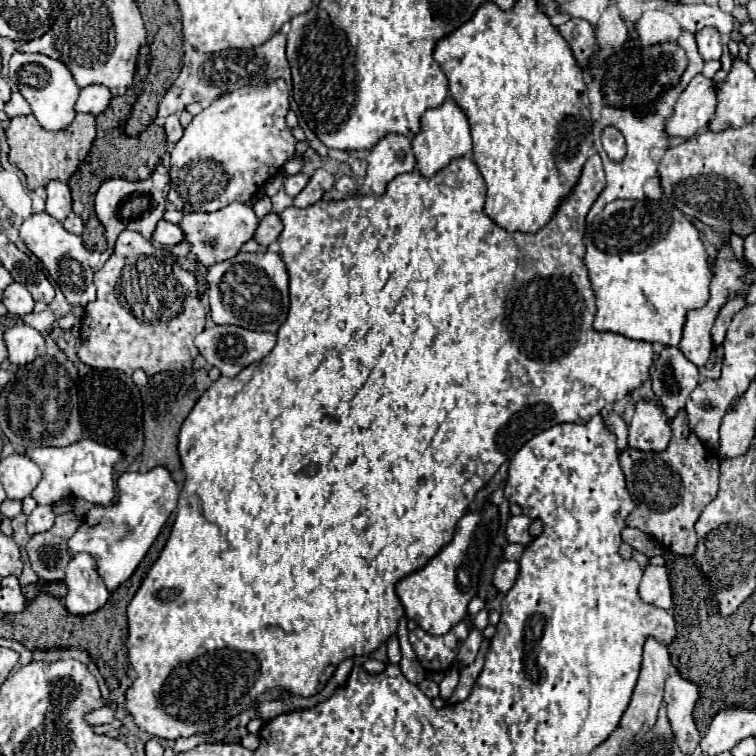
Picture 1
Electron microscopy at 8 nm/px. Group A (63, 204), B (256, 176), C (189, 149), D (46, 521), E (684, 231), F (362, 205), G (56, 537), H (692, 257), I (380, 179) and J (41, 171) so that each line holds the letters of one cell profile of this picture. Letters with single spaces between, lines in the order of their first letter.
A
B C
D
E H
F
G
I
J

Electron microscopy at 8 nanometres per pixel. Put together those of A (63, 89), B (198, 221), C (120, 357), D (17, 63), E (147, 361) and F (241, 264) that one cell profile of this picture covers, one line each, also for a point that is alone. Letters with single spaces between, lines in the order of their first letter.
A D
B
C E
F

